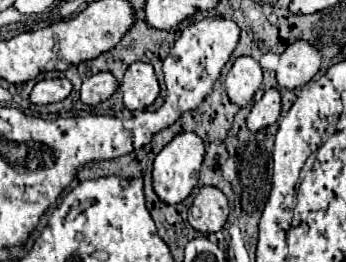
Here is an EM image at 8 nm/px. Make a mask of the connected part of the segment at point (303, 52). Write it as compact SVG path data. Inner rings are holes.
M297 40L291 44L279 60L277 82L283 88L295 90L305 86L321 68L321 52L307 44L307 40Z

